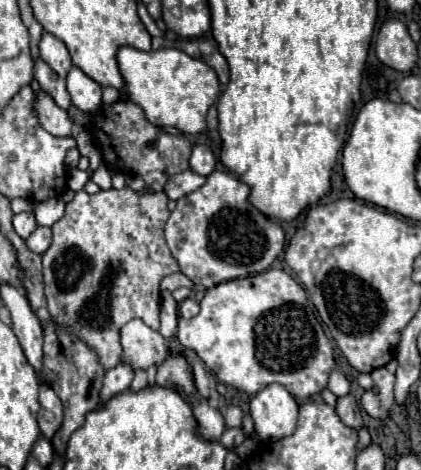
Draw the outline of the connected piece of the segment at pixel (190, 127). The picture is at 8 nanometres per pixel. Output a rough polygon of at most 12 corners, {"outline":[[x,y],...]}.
{"outline":[[121,47],[125,89],[147,121],[207,129],[217,73],[181,49]]}

